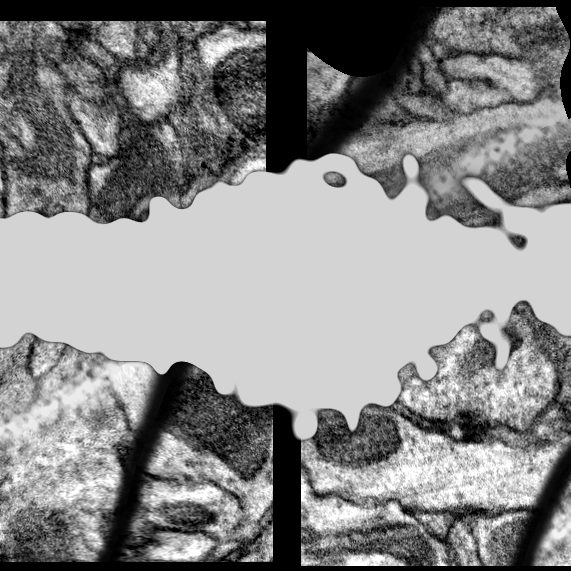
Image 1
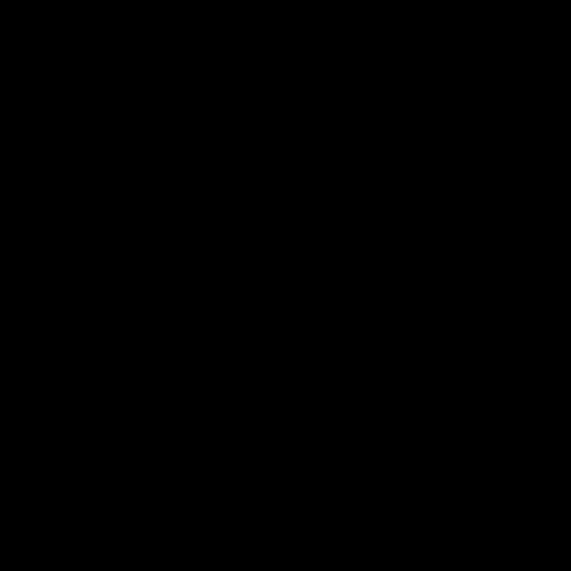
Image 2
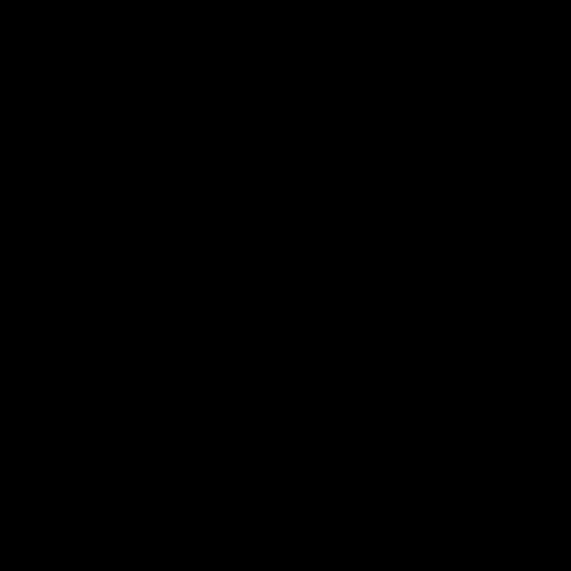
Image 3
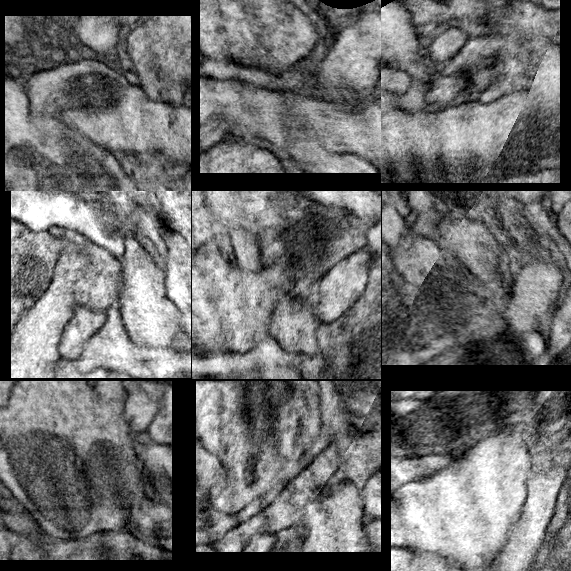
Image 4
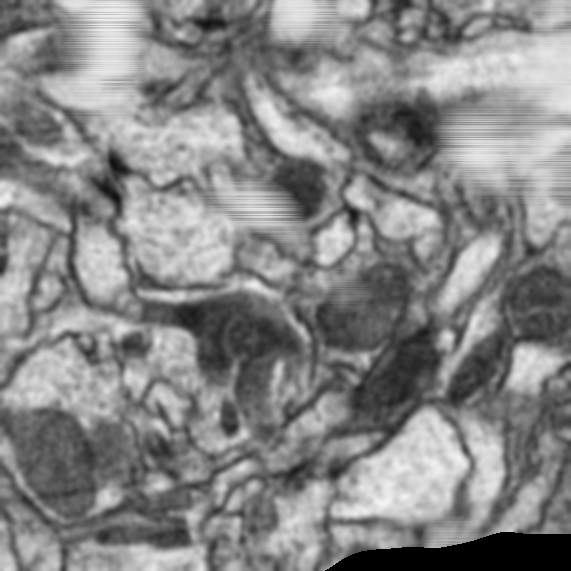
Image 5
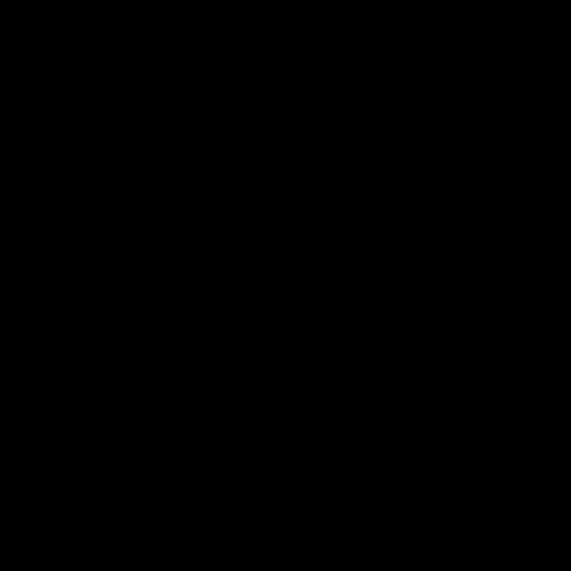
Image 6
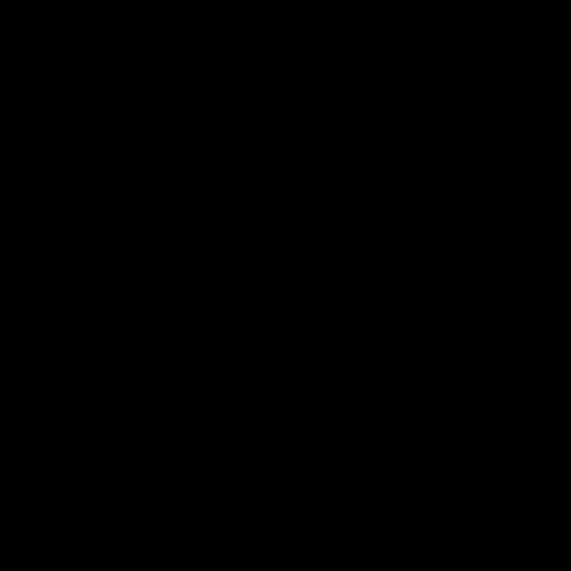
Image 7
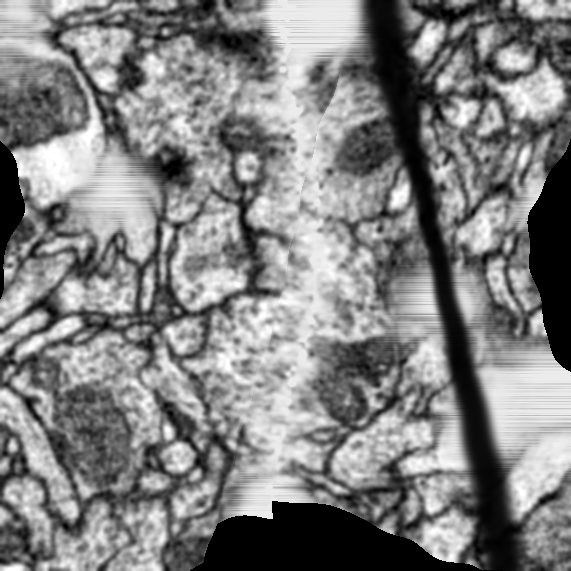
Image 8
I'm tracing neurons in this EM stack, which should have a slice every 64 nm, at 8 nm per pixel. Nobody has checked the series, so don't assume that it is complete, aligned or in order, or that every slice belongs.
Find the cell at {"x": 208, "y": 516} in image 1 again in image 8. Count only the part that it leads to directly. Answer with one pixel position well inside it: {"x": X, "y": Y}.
{"x": 174, "y": 388}

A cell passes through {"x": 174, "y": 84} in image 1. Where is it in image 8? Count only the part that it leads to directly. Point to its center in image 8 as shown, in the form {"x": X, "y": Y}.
{"x": 486, "y": 230}

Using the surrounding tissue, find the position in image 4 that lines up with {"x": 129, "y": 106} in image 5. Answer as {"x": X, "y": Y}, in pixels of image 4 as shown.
{"x": 163, "y": 179}

